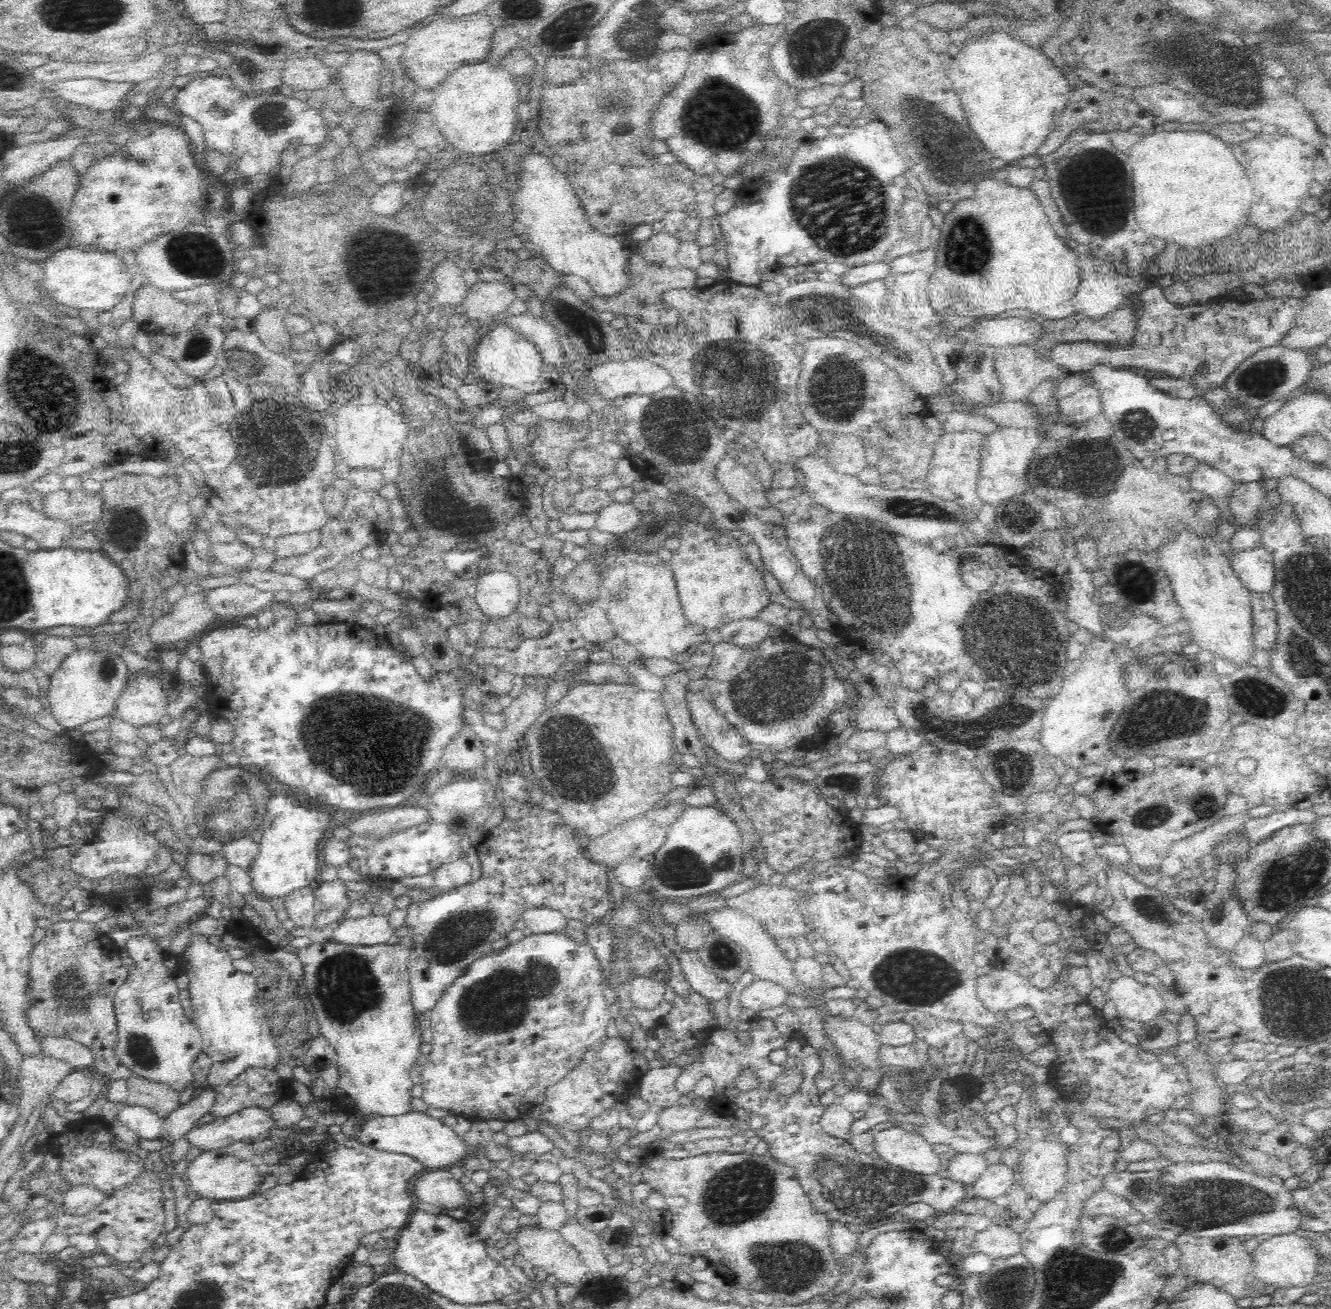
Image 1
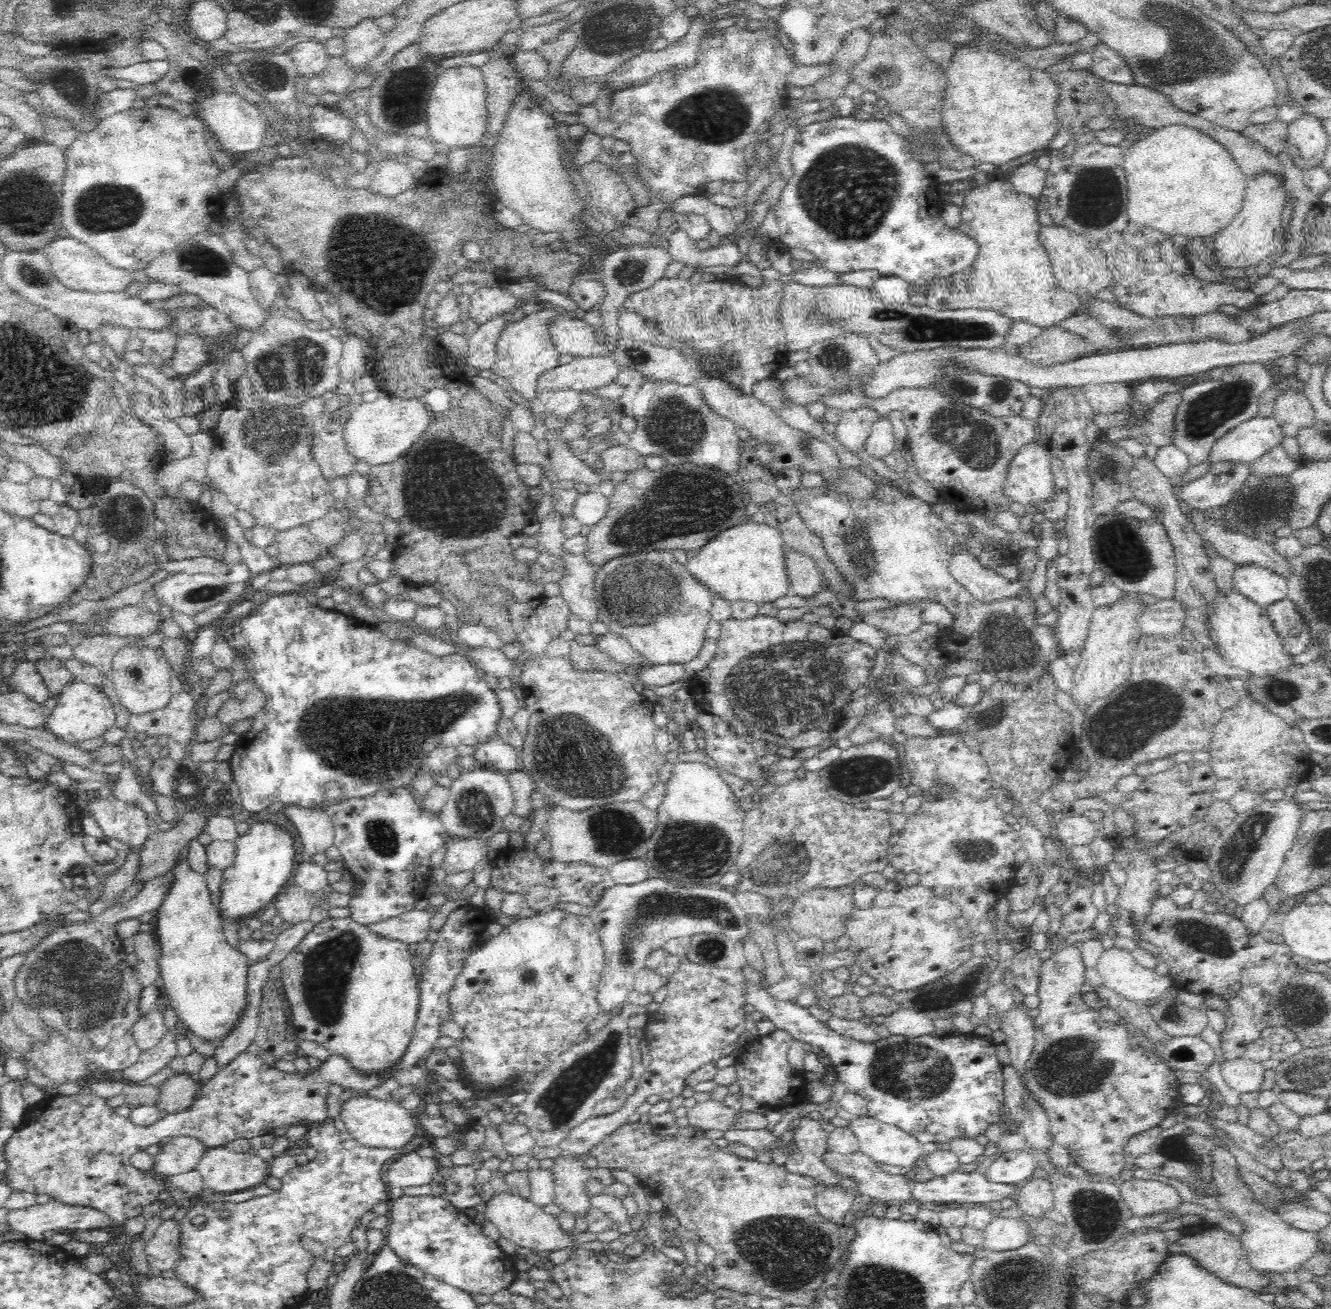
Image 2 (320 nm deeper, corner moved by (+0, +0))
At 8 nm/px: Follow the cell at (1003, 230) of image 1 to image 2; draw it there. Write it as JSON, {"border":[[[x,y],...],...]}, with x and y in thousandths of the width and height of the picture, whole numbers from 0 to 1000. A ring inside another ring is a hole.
{"border":[[[745,136],[742,140],[736,140],[733,144],[727,145],[724,155],[721,158],[719,175],[736,186],[736,194],[729,205],[712,212],[703,212],[697,215],[693,232],[706,237],[746,237],[754,239],[763,245],[774,247],[784,251],[792,250],[811,238],[814,234],[811,229],[796,219],[787,192],[781,186],[781,173],[784,171],[780,167],[780,151],[764,147],[759,138]]]}

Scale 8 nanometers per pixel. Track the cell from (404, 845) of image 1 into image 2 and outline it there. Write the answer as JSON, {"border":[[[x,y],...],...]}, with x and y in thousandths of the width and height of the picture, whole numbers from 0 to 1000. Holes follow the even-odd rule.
{"border":[[[310,602],[287,604],[276,610],[246,613],[242,618],[251,630],[251,646],[257,652],[258,658],[266,668],[266,671],[272,674],[271,681],[264,684],[263,701],[275,707],[279,704],[295,701],[311,694],[313,688],[318,684],[321,668],[324,664],[323,654],[339,641],[330,623],[319,619],[316,616],[315,608]]]}

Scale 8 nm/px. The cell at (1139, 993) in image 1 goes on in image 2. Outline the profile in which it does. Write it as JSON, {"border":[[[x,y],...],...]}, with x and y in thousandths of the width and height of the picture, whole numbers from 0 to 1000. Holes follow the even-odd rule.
{"border":[[[835,723],[829,726],[824,737],[824,742],[828,747],[829,752],[844,763],[849,765],[858,766],[862,769],[871,767],[872,762],[881,753],[878,746],[870,746],[869,743],[862,741],[853,736],[849,726]]]}

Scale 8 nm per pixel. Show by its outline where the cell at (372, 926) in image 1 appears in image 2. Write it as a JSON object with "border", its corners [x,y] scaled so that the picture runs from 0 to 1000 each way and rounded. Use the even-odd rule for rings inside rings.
{"border":[[[309,694],[301,699],[279,704],[274,708],[286,717],[299,718],[306,722],[320,719],[324,709],[325,697],[317,694]]]}

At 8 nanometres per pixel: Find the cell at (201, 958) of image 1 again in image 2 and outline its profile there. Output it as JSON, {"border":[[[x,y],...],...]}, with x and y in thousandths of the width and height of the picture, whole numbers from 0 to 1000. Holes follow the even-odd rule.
{"border":[[[139,652],[129,664],[132,667],[129,680],[117,697],[117,714],[122,726],[119,732],[119,752],[123,752],[122,759],[128,763],[134,779],[148,792],[164,799],[174,791],[185,774],[187,764],[186,739],[189,738],[189,733],[171,721],[167,711],[167,700],[162,688],[155,678],[155,672],[143,663]]]}

